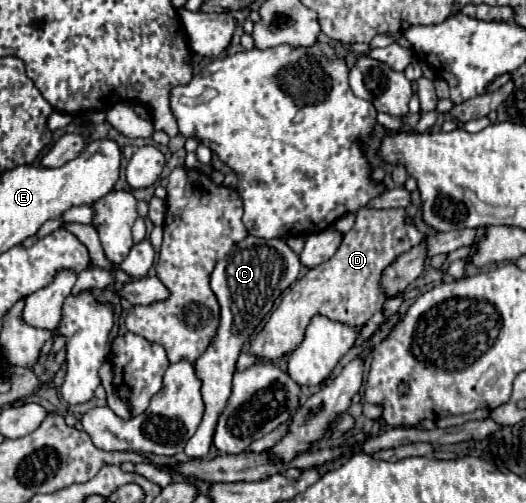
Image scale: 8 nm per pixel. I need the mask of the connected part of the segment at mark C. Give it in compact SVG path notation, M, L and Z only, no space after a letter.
M248 236L242 242L238 242L214 268L210 276L212 292L218 298L220 304L220 326L216 336L212 338L208 350L196 360L194 368L198 378L202 380L202 398L206 404L204 418L196 434L188 440L184 452L190 458L204 458L210 450L214 426L224 410L228 396L230 396L230 384L232 376L236 372L236 362L242 352L242 346L248 342L250 334L260 326L264 316L272 310L276 298L298 278L300 274L300 260L298 254L294 254L284 240L264 240L256 236Z

